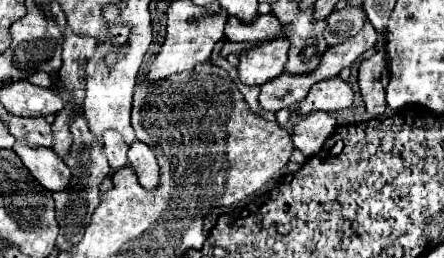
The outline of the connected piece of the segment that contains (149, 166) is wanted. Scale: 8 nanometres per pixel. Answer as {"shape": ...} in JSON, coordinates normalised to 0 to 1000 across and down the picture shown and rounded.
{"shape":[[[302,547],[288,585],[288,640],[302,655],[311,678],[311,702],[324,733],[342,740],[360,709],[360,655],[351,632],[351,609],[333,562],[320,547]]]}

